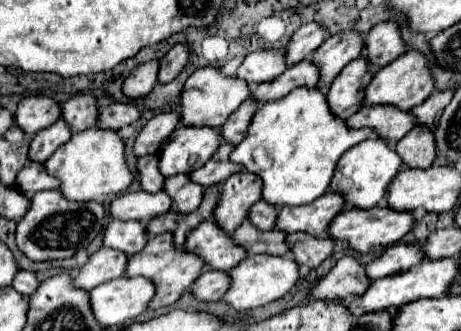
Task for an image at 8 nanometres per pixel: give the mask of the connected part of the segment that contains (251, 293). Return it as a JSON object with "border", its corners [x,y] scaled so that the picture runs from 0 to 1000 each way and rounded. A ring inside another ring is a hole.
{"border":[[[531,776],[514,807],[497,819],[501,861],[492,885],[484,891],[484,915],[514,940],[540,940],[566,921],[579,921],[605,897],[614,897],[649,843],[649,807],[636,801],[636,782],[627,776]]]}

